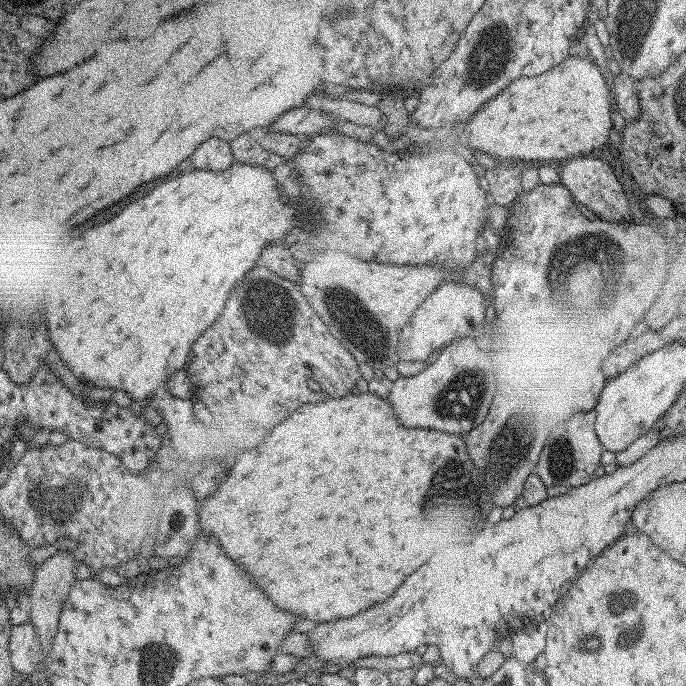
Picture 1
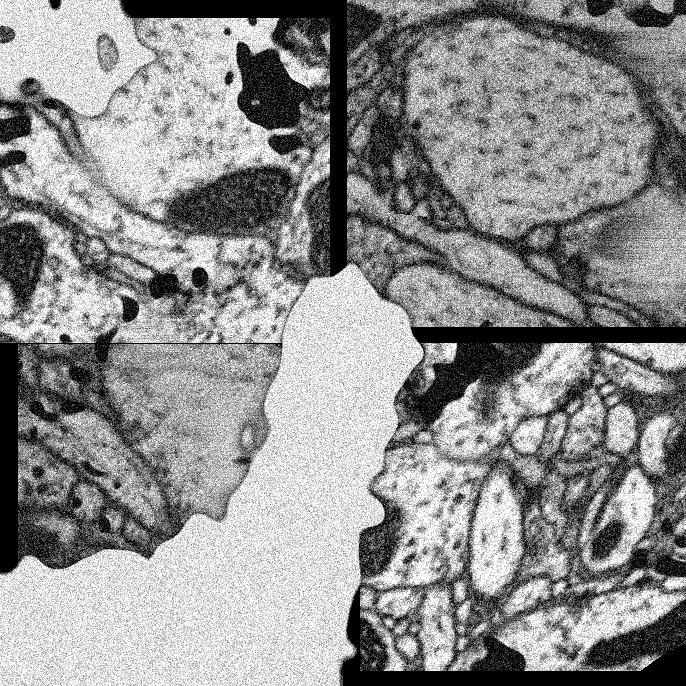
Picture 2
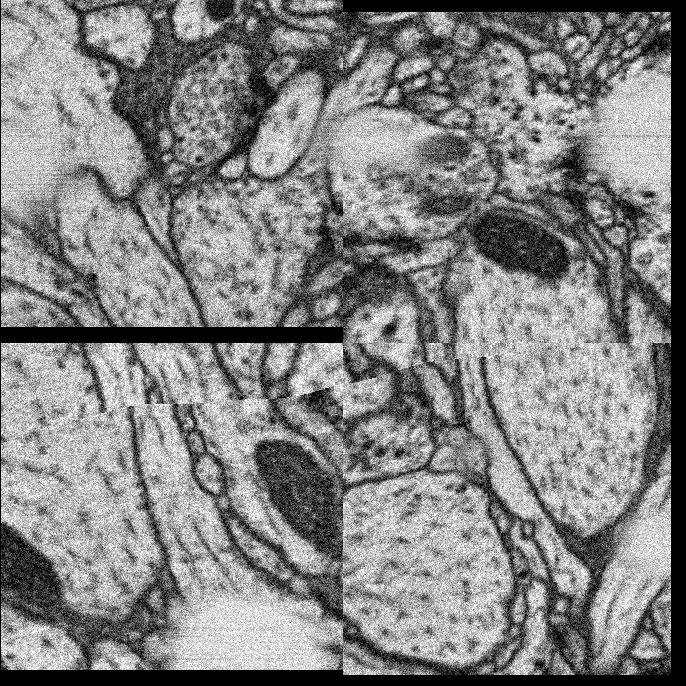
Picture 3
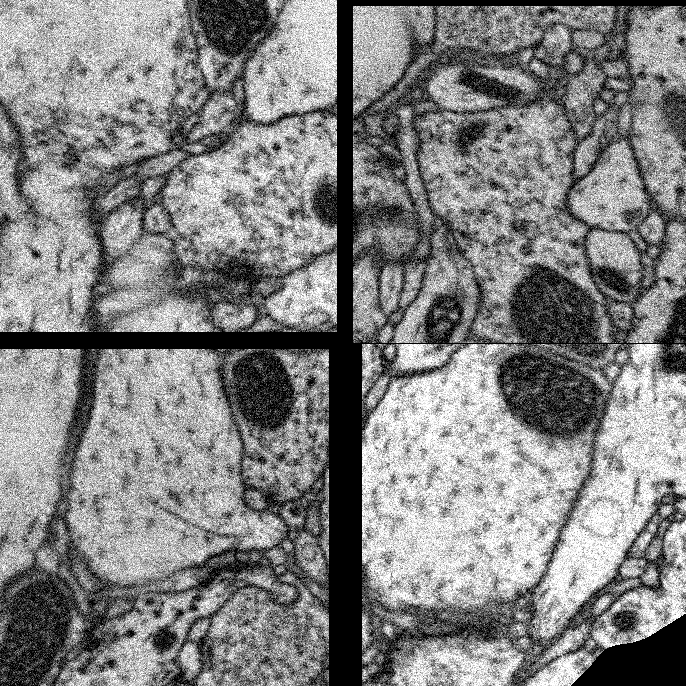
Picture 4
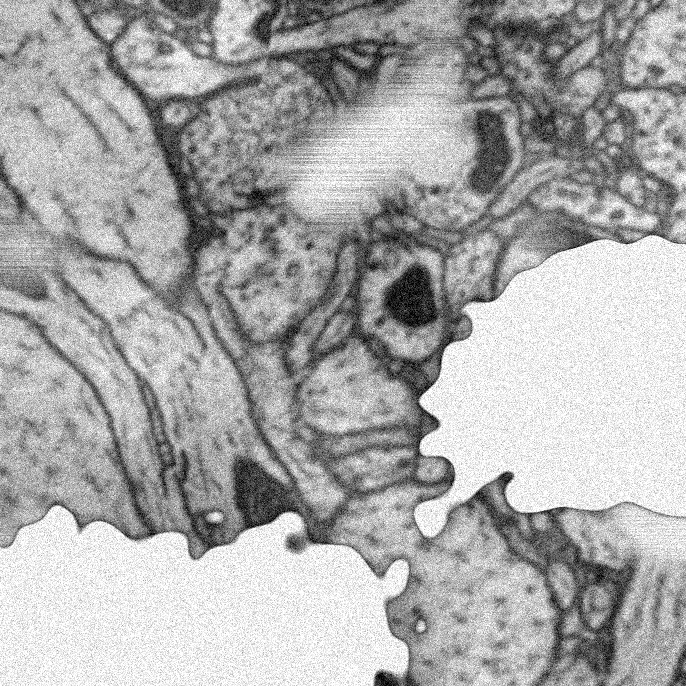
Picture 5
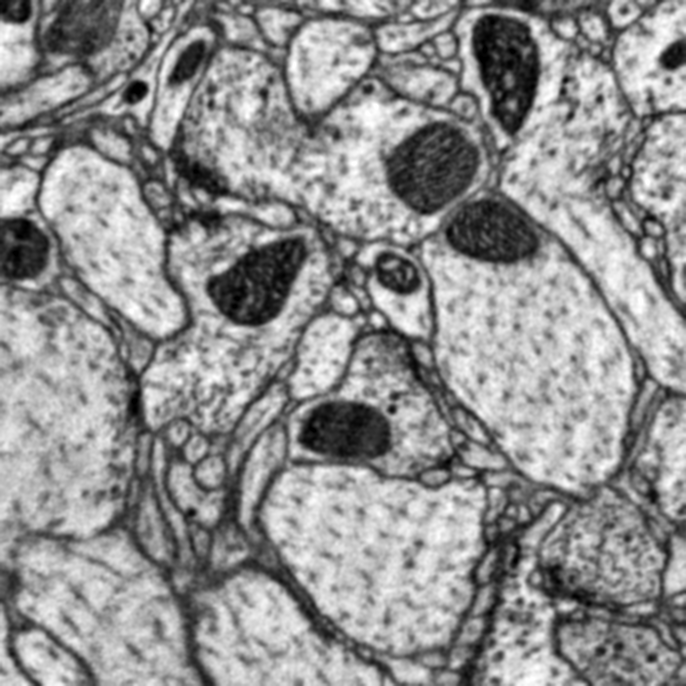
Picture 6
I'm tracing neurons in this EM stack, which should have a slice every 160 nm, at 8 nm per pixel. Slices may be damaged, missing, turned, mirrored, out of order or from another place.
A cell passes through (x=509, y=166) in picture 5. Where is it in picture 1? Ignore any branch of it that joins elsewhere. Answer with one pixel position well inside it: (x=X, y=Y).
(x=569, y=294)

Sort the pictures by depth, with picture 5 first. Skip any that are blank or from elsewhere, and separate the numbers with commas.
5, 3, 2, 6, 4, 1

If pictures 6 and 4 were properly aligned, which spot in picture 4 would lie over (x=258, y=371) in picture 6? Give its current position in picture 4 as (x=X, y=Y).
(x=273, y=261)

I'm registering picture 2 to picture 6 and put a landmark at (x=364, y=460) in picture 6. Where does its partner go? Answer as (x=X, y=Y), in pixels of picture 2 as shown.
(x=613, y=221)

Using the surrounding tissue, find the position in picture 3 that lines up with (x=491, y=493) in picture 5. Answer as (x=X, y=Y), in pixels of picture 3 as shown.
(x=492, y=489)

